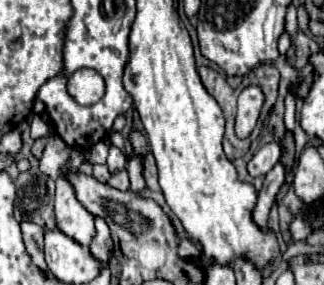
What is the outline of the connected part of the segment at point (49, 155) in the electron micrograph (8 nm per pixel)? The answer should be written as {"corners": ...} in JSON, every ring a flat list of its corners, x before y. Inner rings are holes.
{"corners":[[57,134,51,136,39,158,39,170,49,178,57,180,57,176,61,174,61,166,69,160,69,150,71,148]]}

